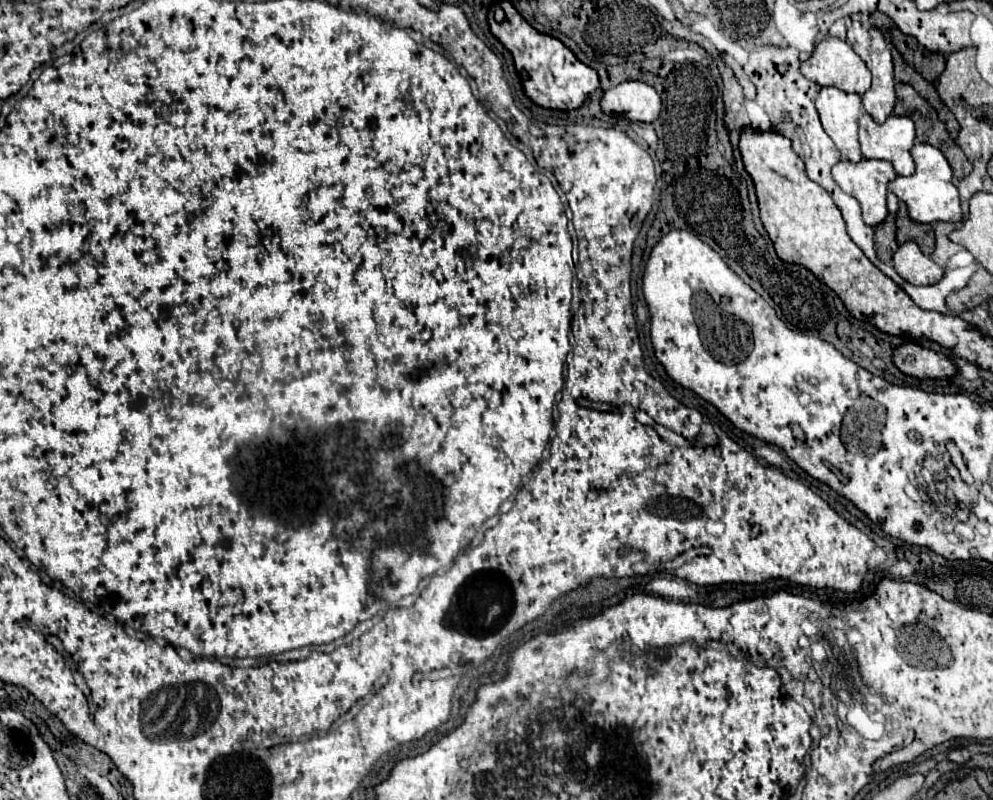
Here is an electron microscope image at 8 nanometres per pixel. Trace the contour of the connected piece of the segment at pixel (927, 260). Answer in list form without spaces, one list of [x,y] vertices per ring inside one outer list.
[[[903,243],[893,257],[895,271],[913,285],[933,285],[943,277],[943,269],[927,255],[923,255],[917,243]]]

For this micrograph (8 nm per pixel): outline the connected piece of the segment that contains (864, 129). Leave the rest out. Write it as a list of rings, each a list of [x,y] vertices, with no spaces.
[[[867,113],[859,117],[859,141],[863,157],[893,163],[897,175],[915,173],[915,163],[909,153],[915,135],[915,125],[909,117],[889,115],[881,125],[875,123]]]

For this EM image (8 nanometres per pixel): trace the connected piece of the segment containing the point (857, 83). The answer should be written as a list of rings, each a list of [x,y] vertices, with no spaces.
[[[827,37],[819,41],[813,55],[801,63],[801,73],[821,87],[831,85],[831,87],[839,87],[847,93],[857,93],[857,95],[863,95],[871,85],[871,71],[867,69],[863,59],[851,49],[847,41],[841,41],[837,37]]]

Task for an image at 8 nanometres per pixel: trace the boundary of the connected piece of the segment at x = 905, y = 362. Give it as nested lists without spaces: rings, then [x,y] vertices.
[[[903,343],[901,347],[897,347],[893,361],[899,371],[917,379],[945,379],[957,373],[957,365],[949,357],[945,359],[939,353],[917,343]]]

